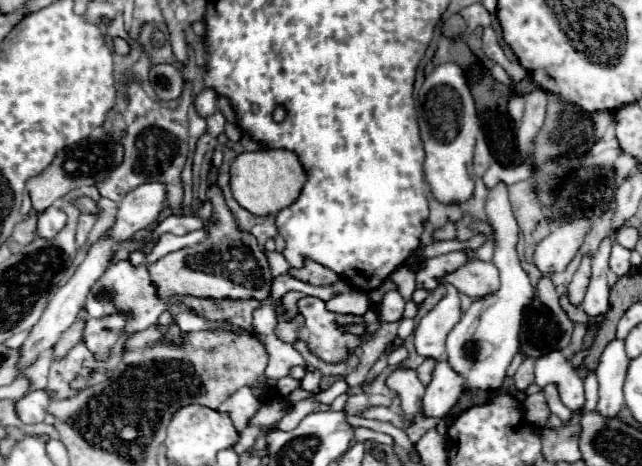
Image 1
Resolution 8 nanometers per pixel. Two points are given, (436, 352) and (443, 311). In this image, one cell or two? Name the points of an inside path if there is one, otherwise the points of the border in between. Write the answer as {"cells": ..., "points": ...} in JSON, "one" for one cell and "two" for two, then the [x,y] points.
{"cells":"one","points":[[441,332]]}

